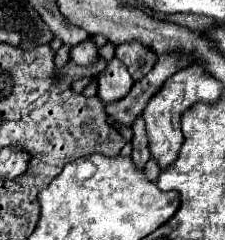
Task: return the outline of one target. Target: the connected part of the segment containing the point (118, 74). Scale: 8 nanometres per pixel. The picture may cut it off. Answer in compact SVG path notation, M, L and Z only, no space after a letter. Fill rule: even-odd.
M113 59L105 71L99 75L99 91L97 91L97 97L103 101L103 103L115 103L117 99L123 99L133 87L133 79L127 71L127 67Z

